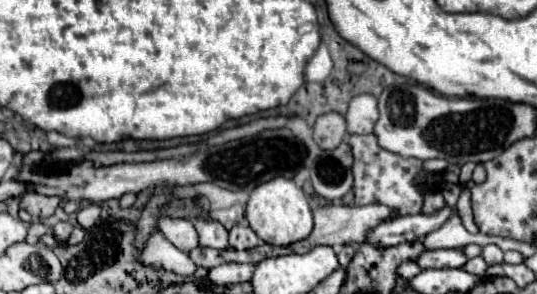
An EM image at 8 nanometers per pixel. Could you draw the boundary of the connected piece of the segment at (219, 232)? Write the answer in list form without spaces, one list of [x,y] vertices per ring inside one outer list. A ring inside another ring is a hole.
[[[199,219],[195,223],[195,227],[199,233],[199,245],[201,247],[215,247],[215,249],[227,249],[229,247],[228,231],[219,221]]]

